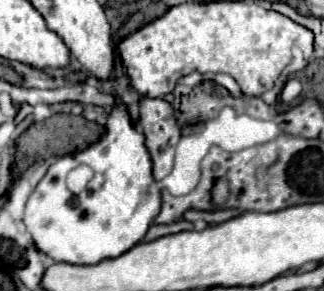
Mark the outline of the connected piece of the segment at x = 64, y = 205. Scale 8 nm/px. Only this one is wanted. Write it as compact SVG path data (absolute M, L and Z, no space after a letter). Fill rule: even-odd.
M117 98L113 110L107 114L105 132L101 134L101 138L81 152L57 158L57 162L47 170L47 174L41 178L41 182L37 184L35 192L27 202L23 222L27 226L27 232L31 232L37 248L51 260L67 264L99 264L101 260L125 254L129 248L141 242L145 232L149 230L149 224L153 224L155 216L159 214L159 210L161 210L161 194L151 176L151 158L145 148L145 136L139 130L137 122L131 118L127 104L121 98ZM79 164L91 166L93 178L85 186L85 190L73 194L65 184L65 176Z

